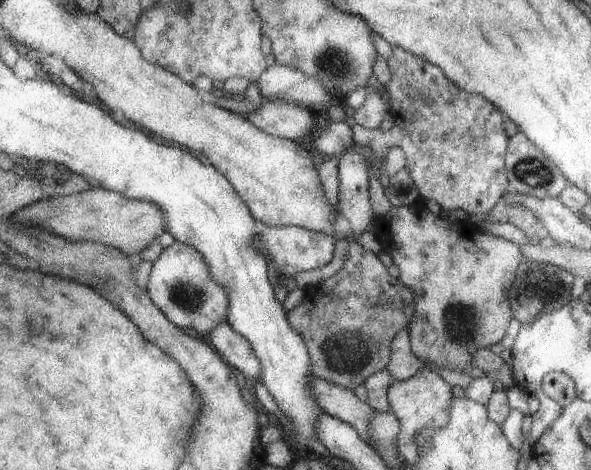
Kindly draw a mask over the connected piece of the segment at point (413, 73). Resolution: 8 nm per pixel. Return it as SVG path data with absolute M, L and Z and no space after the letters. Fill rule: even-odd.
M399 46L392 48L393 53L387 61L390 76L384 86L390 96L394 96L394 100L404 100L404 102L394 102L395 125L392 125L390 130L380 131L365 129L354 123L351 128L353 142L371 148L371 152L375 153L377 158L379 156L380 161L382 155L387 155L390 148L394 146L402 148L407 160L405 169L425 202L434 200L442 209L462 208L468 215L488 214L506 191L508 182L505 173L505 156L509 140L504 134L504 116L494 104L490 104L482 96L458 88L437 66Z

